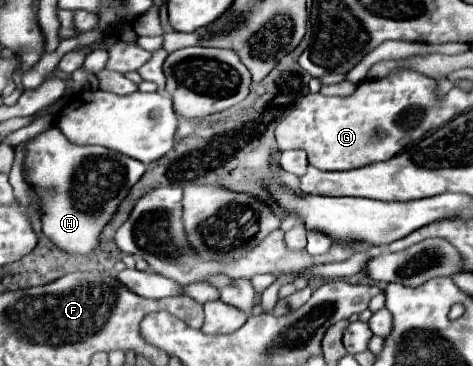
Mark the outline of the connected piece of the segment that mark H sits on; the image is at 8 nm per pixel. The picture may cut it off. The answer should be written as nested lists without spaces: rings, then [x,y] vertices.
[[[51,126],[49,130],[41,132],[39,136],[27,140],[23,152],[25,152],[25,158],[21,162],[21,170],[25,174],[25,182],[51,192],[41,198],[41,202],[43,202],[43,214],[41,214],[43,234],[47,238],[51,238],[51,242],[55,242],[55,246],[59,246],[63,252],[79,254],[79,256],[85,256],[85,254],[91,254],[97,250],[99,236],[101,236],[103,228],[113,218],[119,204],[129,194],[131,186],[145,172],[143,162],[129,158],[125,154],[119,154],[119,152],[107,150],[105,146],[79,146],[75,142],[69,142],[57,126]]]

